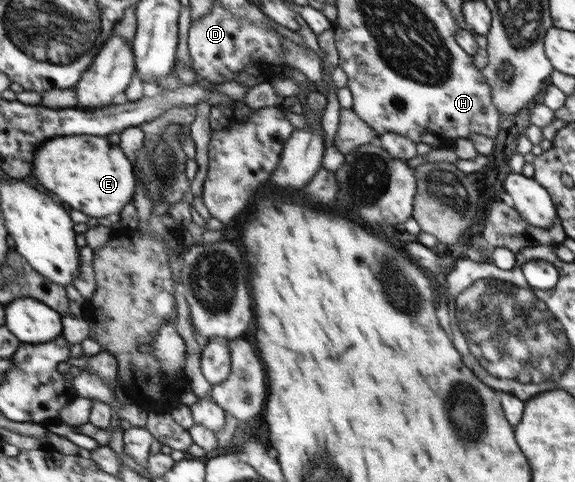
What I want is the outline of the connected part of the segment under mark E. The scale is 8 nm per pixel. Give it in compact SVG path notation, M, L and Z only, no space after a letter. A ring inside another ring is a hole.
M63 136L45 142L35 156L35 176L63 202L95 218L116 218L133 194L133 168L123 152L103 136Z

